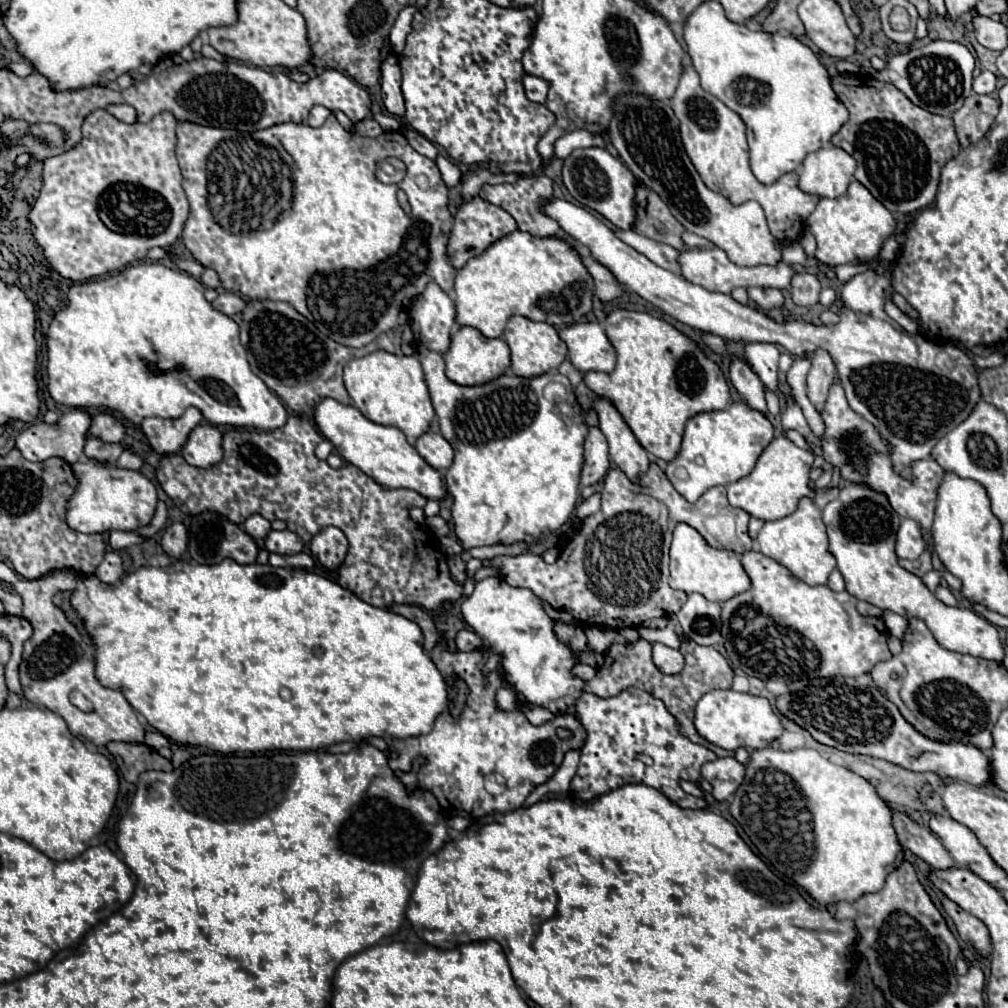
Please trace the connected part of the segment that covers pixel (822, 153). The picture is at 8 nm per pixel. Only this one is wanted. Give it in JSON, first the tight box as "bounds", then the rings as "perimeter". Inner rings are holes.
{"bounds":[798,148,856,198],"perimeter":[[[820,148],[806,156],[800,172],[798,188],[806,194],[822,198],[838,198],[846,192],[856,162],[842,148]]]}

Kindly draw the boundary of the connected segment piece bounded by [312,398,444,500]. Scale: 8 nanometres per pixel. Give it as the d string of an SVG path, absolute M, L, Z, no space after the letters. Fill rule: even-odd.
M322 398L316 404L312 418L318 430L322 432L322 436L334 444L336 452L344 460L358 466L364 474L368 474L382 486L410 488L430 500L440 500L444 496L444 484L438 470L434 470L430 464L422 460L422 456L416 452L414 446L406 442L406 436L398 428L374 424L368 418L364 418L358 408L350 404L342 404L334 398Z

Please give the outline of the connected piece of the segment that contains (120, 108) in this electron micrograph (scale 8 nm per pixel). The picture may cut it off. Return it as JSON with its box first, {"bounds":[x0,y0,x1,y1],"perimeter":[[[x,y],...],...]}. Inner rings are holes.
{"bounds":[106,104,138,124],"perimeter":[[[110,104],[106,106],[106,112],[112,114],[114,118],[126,122],[126,124],[136,124],[138,122],[138,116],[136,116],[136,110],[128,104]]]}

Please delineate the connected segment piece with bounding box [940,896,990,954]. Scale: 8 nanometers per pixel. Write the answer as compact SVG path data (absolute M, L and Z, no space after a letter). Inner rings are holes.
M940 896L940 902L942 902L942 908L946 910L946 914L952 918L956 930L958 930L958 936L970 944L972 948L976 950L982 950L982 954L986 954L986 950L990 950L990 936L988 936L988 930L986 926L972 914L964 912L956 902L952 902L950 898L946 896Z

